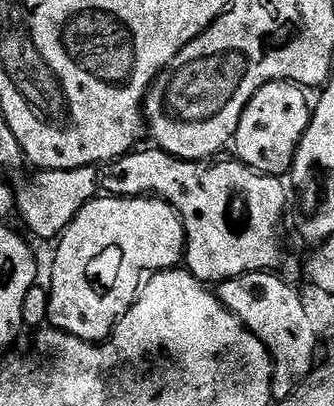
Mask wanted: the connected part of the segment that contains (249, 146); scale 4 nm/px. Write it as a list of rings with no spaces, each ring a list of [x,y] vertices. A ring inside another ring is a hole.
[[[276,81],[267,83],[249,101],[235,130],[233,148],[244,166],[261,175],[283,177],[290,172],[296,155],[300,154],[303,135],[311,124],[312,104],[307,104],[308,92],[297,83]]]

